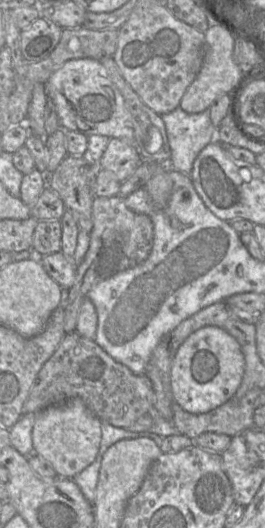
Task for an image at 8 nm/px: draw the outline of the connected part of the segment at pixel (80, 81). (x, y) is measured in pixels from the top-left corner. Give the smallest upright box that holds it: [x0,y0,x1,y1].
[44,58,134,142]

